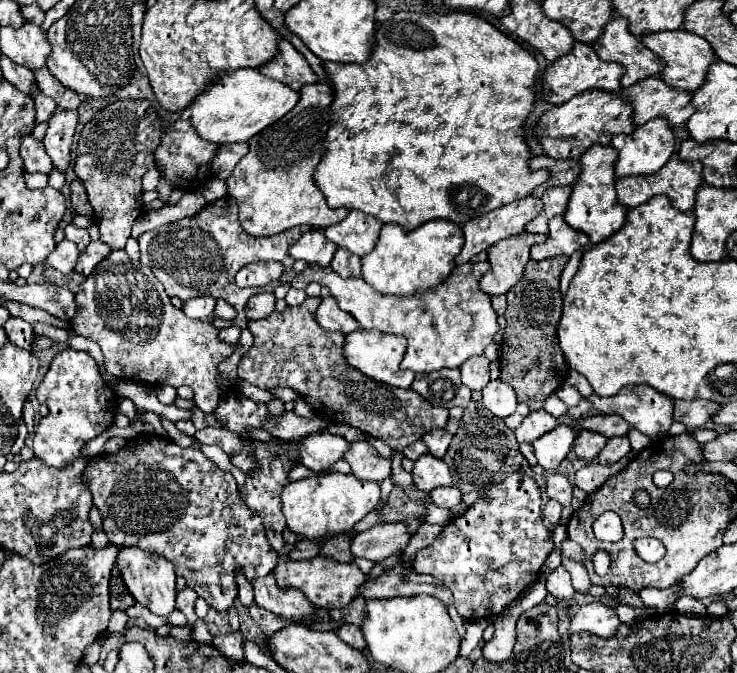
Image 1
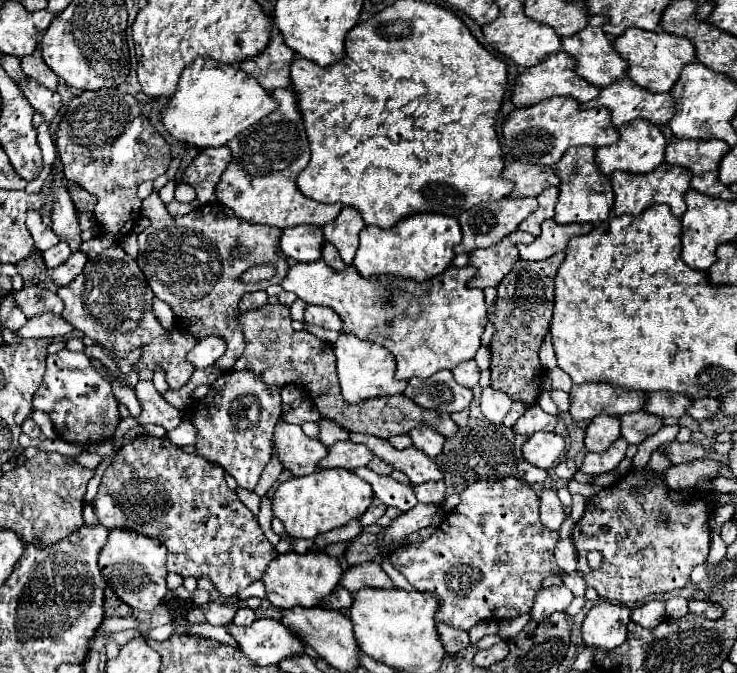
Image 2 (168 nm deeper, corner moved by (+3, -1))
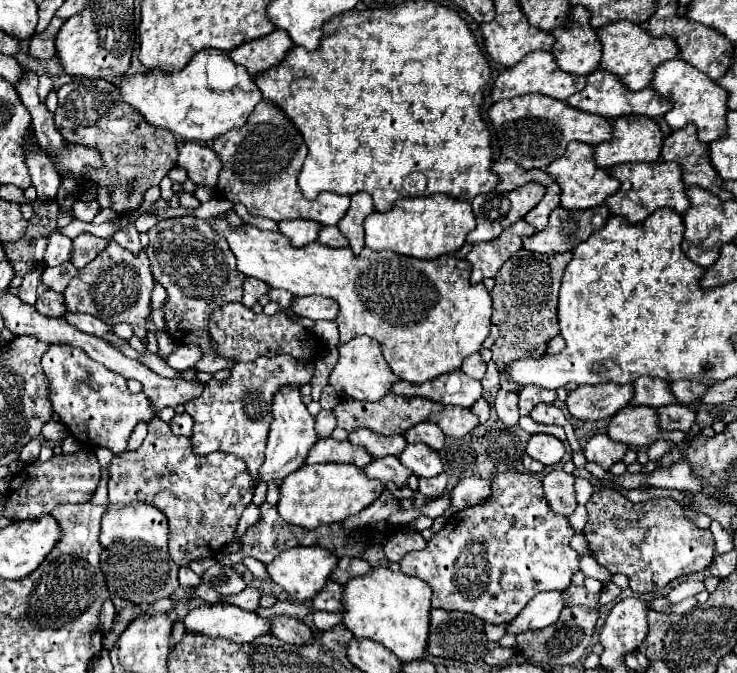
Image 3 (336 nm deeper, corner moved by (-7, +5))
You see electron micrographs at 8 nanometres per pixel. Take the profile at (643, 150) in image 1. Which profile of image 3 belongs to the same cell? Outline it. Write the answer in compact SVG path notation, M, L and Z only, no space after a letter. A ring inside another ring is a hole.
M627 115L613 123L613 139L595 147L595 163L609 169L619 163L655 163L661 157L663 133L651 117Z

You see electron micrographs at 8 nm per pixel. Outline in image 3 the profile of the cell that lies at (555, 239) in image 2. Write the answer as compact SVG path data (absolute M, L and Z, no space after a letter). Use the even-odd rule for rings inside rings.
M607 205L585 211L565 211L563 207L557 207L549 217L547 229L531 237L523 237L523 247L535 253L573 251L577 243L585 241L593 231L601 229L607 217Z

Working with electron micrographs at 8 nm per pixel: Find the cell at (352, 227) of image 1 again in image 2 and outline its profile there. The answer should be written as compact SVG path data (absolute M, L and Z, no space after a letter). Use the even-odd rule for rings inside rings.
M343 207L337 219L333 219L329 225L323 227L323 235L327 241L331 241L345 265L351 265L357 245L359 245L359 231L365 227L363 217L353 207Z

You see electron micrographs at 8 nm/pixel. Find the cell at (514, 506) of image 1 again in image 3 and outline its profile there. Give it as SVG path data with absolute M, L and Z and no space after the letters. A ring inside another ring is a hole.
M501 473L493 479L493 491L489 499L475 507L457 511L445 527L427 541L423 551L411 551L401 561L401 571L427 581L433 587L433 609L471 613L485 623L509 623L519 611L541 591L563 591L569 587L571 577L579 571L579 555L571 551L569 541L573 527L567 517L559 517L549 511L543 499L541 479L533 473Z

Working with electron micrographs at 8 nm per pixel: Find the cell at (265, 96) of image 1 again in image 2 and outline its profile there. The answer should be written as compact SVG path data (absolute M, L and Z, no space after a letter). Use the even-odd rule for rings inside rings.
M197 57L187 65L179 77L177 91L161 109L161 121L171 137L195 147L221 147L237 133L257 123L277 107L253 77L243 73L235 63L217 63L213 59Z

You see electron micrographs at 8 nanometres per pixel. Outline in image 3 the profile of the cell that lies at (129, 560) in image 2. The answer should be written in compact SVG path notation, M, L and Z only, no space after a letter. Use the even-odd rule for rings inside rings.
M109 507L101 521L101 571L113 595L119 595L139 607L169 597L179 589L177 571L167 551L167 517L155 507Z

